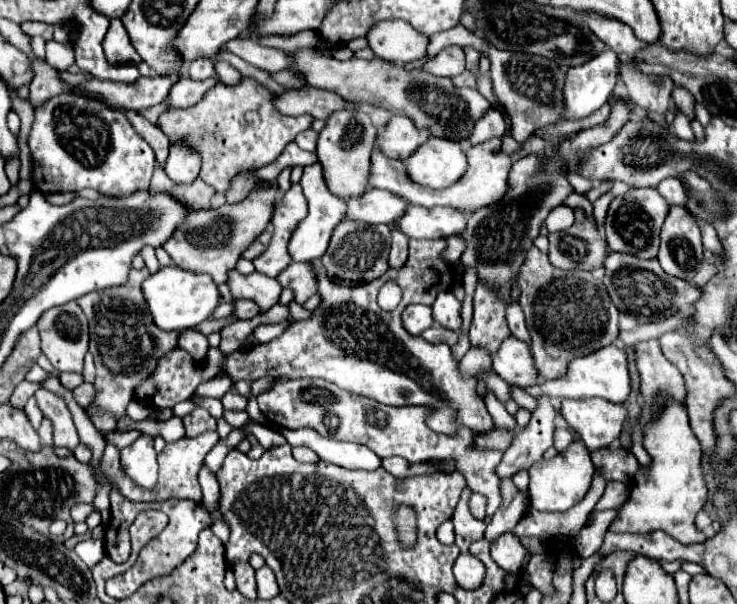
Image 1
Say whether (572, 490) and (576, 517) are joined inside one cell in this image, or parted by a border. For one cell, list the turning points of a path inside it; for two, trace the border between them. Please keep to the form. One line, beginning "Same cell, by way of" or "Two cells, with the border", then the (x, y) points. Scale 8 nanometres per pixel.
Two cells, with the border (530, 506), (544, 513), (565, 513), (586, 496), (591, 487), (593, 475), (597, 470)

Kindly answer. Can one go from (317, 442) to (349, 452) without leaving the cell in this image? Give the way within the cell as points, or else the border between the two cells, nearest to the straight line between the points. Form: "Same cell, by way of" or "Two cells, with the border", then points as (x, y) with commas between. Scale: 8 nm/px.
Same cell, by way of (333, 451)

